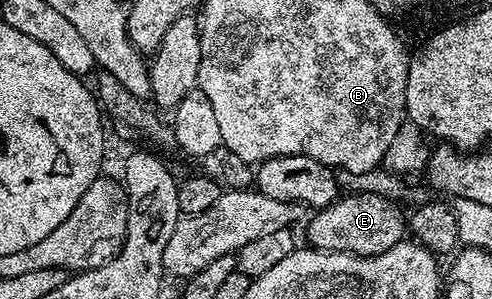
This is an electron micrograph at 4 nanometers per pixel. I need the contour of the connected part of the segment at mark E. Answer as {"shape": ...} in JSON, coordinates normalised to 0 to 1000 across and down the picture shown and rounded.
{"shape":[[[703,645],[667,689],[640,702],[630,746],[628,823],[650,839],[703,839],[713,853],[770,853],[815,813],[829,773],[819,696],[764,645]]]}

